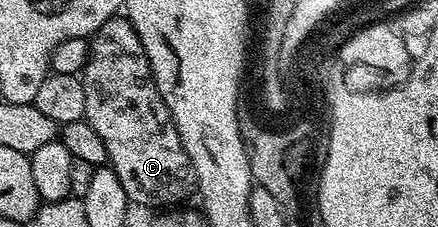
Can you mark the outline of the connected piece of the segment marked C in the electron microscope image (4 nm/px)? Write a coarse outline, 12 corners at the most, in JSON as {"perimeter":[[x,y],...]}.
{"perimeter":[[128,18],[97,29],[85,121],[130,204],[196,192]]}

